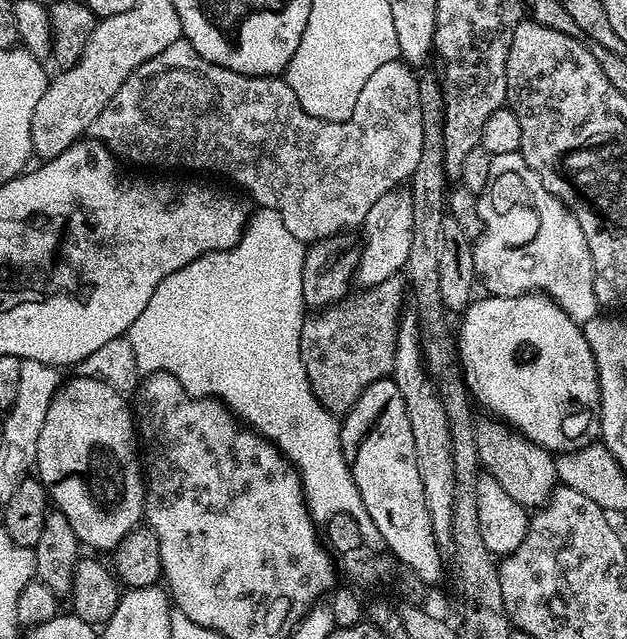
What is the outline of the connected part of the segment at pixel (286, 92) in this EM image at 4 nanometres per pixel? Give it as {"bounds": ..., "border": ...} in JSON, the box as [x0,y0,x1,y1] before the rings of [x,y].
{"bounds":[90,37,423,245],"border":[[[180,37],[176,43],[169,45],[157,57],[147,59],[137,68],[129,78],[123,82],[121,89],[113,93],[113,101],[101,109],[97,121],[91,126],[90,134],[101,143],[107,144],[107,150],[112,156],[120,160],[132,159],[135,163],[148,163],[151,167],[184,167],[187,171],[212,171],[215,175],[224,175],[232,179],[239,187],[244,187],[259,207],[268,207],[281,221],[285,221],[285,229],[293,233],[305,245],[318,243],[320,239],[330,239],[338,236],[338,231],[347,231],[350,227],[358,228],[363,219],[377,205],[377,197],[396,190],[400,185],[406,184],[417,169],[417,161],[421,161],[421,145],[423,144],[423,130],[421,129],[421,97],[417,97],[419,81],[416,72],[399,59],[380,65],[376,71],[369,73],[369,81],[365,81],[365,89],[357,93],[357,105],[353,105],[353,113],[343,123],[327,123],[323,119],[313,117],[301,109],[297,101],[297,93],[287,84],[286,78],[274,75],[246,75],[233,73],[233,69],[213,65],[205,61],[193,49],[193,45]]]}

